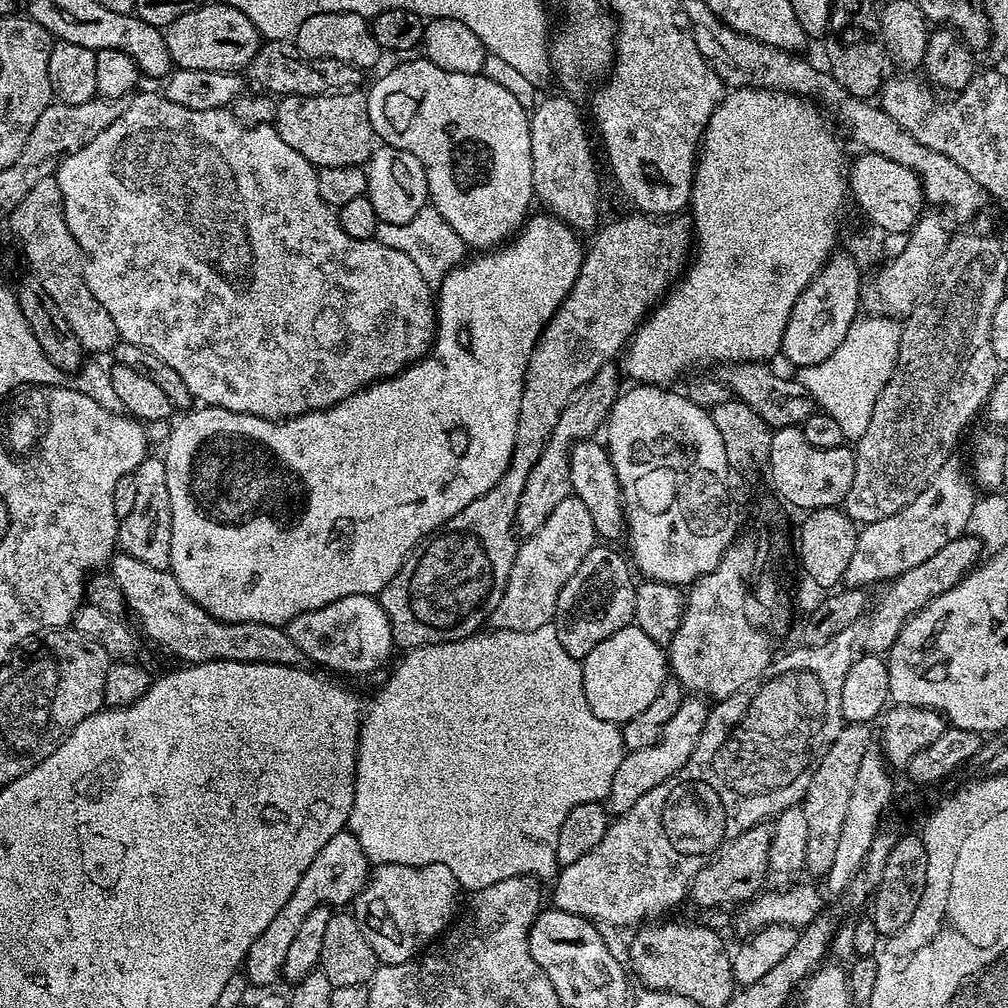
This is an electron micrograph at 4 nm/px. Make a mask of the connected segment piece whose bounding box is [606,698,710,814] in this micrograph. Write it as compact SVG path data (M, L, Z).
M685 698L682 706L678 706L678 714L666 722L658 742L654 746L646 746L646 750L625 751L622 766L618 766L618 774L614 774L614 786L610 786L606 804L613 813L619 814L630 810L642 794L650 794L654 786L662 786L678 770L686 766L690 754L694 754L694 746L698 746L698 738L702 738L702 728L710 711L709 705L703 704L700 698Z

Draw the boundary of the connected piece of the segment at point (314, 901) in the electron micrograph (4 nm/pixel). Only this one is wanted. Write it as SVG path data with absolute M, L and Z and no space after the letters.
M347 830L334 834L334 838L330 838L330 842L322 846L318 858L314 858L314 862L306 866L306 874L302 874L298 886L294 886L294 894L290 894L286 906L282 906L282 910L274 914L274 922L270 922L266 930L262 930L258 938L254 938L254 946L250 946L242 965L242 971L248 977L249 985L256 987L257 984L258 987L264 988L267 984L274 983L276 979L279 981L284 971L286 954L290 950L290 945L294 943L306 914L310 914L310 910L322 904L351 905L356 895L367 886L369 875L370 861L362 846L358 844L358 838L354 838L354 834Z

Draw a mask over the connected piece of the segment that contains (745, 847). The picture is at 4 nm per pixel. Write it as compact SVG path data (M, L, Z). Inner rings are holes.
M767 823L755 824L750 830L729 840L708 864L692 880L690 900L700 908L724 908L727 904L743 905L752 897L760 895L765 887L764 879L770 876L768 855L772 829Z

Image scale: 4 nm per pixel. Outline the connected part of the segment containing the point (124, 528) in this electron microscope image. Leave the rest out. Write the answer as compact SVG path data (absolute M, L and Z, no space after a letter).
M149 454L145 456L144 461L137 466L134 473L134 482L136 484L136 500L134 506L130 509L130 514L126 514L118 524L118 548L121 553L130 558L138 558L138 562L146 562L146 566L155 568L168 568L170 562L170 534L172 533L172 511L170 510L170 490L166 486L166 466L159 455Z

